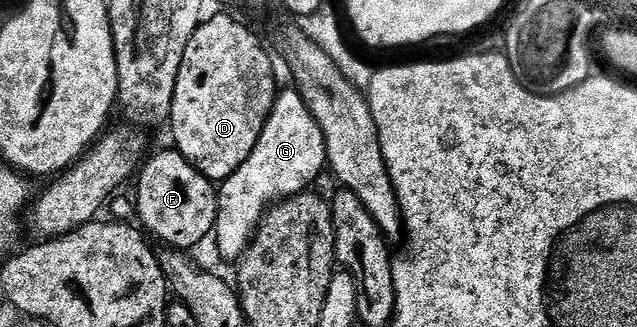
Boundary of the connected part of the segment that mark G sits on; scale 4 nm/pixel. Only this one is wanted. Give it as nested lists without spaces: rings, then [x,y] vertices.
[[[297,91],[280,92],[269,119],[257,139],[257,147],[221,182],[217,189],[219,210],[215,216],[217,247],[224,262],[238,262],[247,252],[268,209],[310,190],[327,165],[327,148],[323,132],[313,119],[307,104]]]

